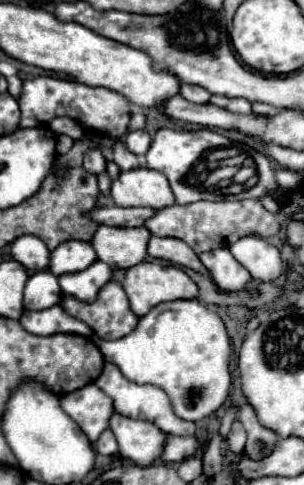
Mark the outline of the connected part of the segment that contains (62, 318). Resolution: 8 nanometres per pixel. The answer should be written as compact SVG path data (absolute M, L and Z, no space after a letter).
M55 304L45 310L25 310L19 322L27 332L37 334L37 336L51 336L59 332L79 334L87 338L93 336L93 330L85 322L69 316L61 304Z

